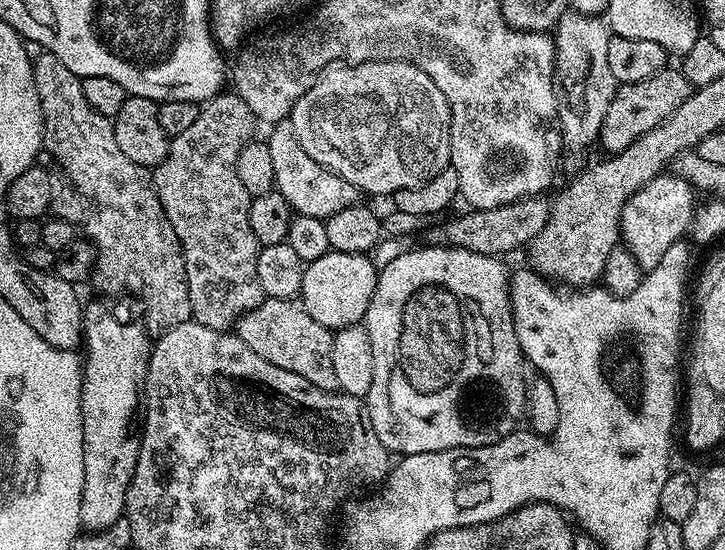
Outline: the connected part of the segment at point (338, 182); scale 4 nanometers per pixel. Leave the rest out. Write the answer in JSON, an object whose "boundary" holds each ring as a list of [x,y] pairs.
{"boundary":[[[291,119],[279,120],[271,125],[269,132],[272,133],[266,136],[266,143],[274,165],[275,191],[280,192],[282,198],[286,198],[295,215],[326,221],[334,214],[338,214],[338,210],[344,210],[346,206],[361,199],[360,189],[346,182],[346,178],[331,172],[326,166],[314,162],[314,158],[310,158],[310,154],[302,150],[302,142],[298,142],[294,134]]]}

